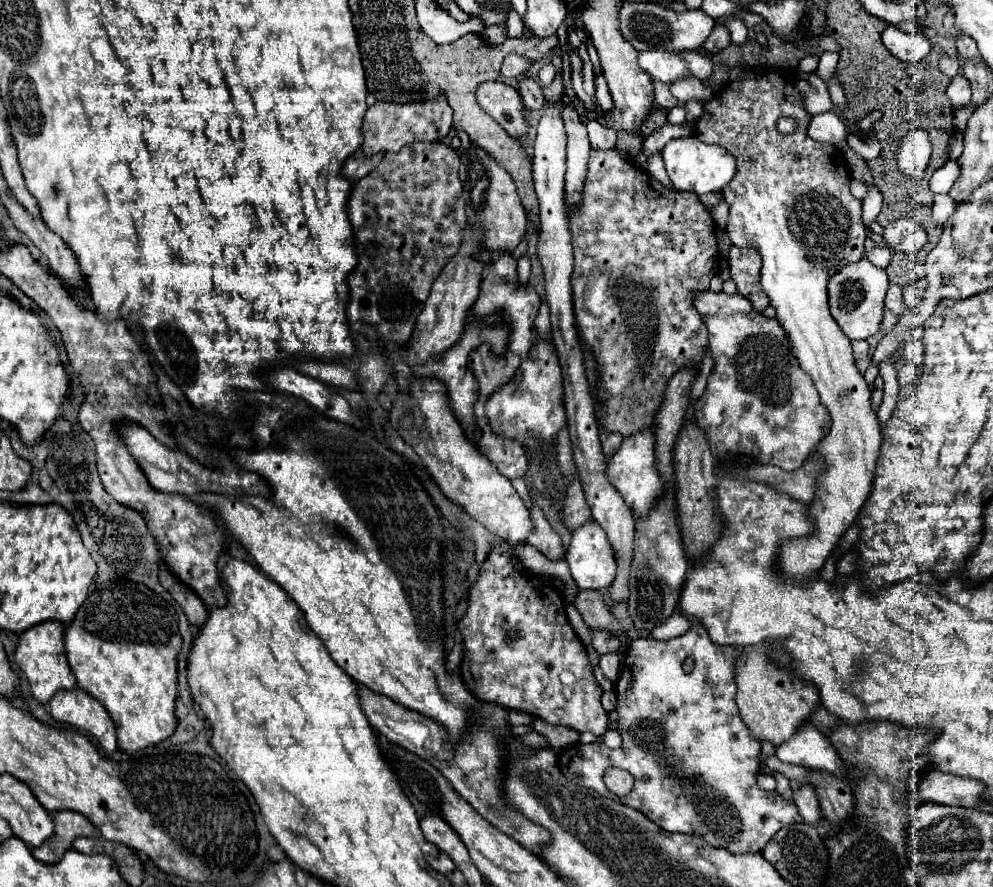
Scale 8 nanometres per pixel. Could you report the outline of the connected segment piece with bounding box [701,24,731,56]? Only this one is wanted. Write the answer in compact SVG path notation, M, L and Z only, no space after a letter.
M717 24L711 32L711 36L705 40L705 44L701 46L705 50L707 56L715 56L719 50L727 48L731 44L731 36L729 36L729 30L723 26L723 24Z

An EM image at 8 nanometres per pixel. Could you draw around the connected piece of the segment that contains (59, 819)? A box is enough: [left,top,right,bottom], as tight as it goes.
[33,812,97,864]

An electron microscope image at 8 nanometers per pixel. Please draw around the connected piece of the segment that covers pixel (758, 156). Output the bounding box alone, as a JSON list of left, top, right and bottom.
[695,64,881,582]

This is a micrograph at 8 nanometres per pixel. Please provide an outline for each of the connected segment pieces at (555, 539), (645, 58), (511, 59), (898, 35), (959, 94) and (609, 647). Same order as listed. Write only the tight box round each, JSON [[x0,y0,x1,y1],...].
[[527,504,565,560],[637,50,689,82],[501,54,533,78],[881,26,931,62],[947,74,971,110],[591,630,619,654]]

